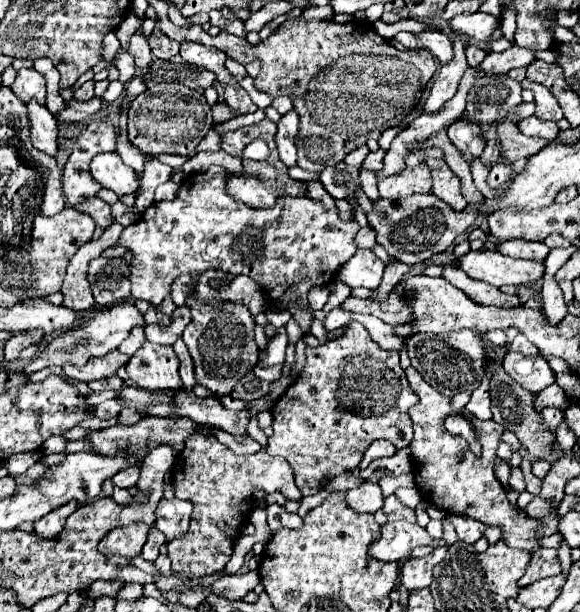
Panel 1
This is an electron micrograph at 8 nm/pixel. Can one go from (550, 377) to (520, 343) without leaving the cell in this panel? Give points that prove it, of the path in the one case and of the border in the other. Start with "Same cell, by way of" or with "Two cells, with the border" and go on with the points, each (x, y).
Two cells, with the border (509, 350), (519, 352), (519, 354), (527, 356), (539, 354)

